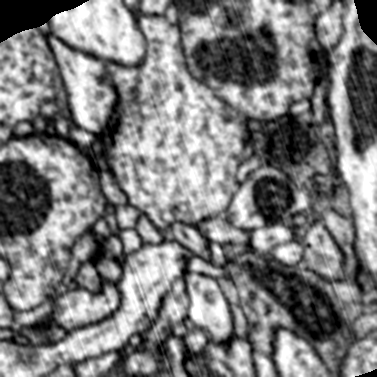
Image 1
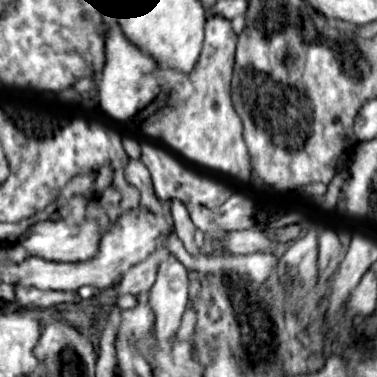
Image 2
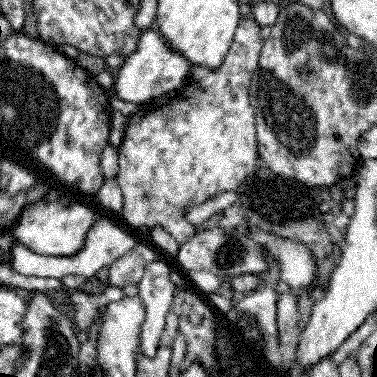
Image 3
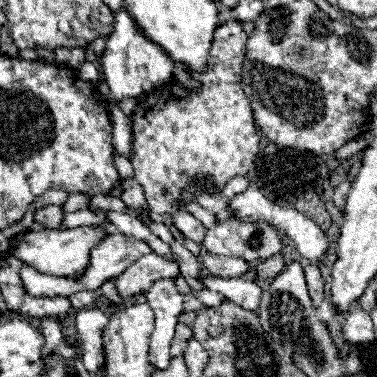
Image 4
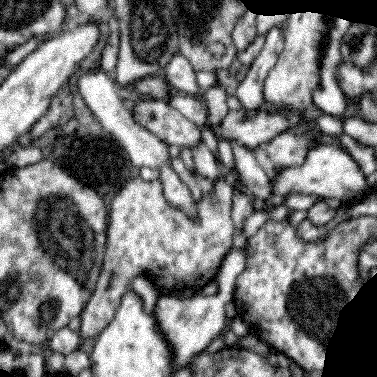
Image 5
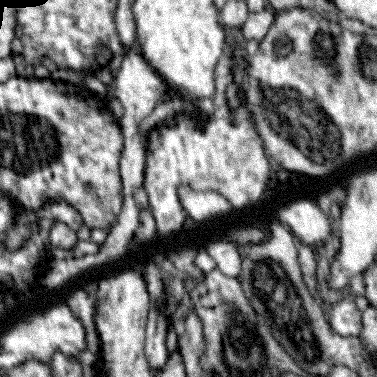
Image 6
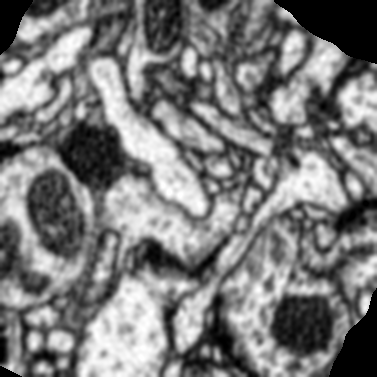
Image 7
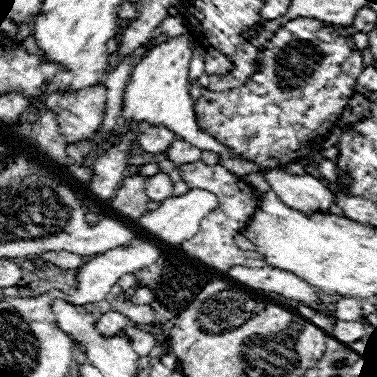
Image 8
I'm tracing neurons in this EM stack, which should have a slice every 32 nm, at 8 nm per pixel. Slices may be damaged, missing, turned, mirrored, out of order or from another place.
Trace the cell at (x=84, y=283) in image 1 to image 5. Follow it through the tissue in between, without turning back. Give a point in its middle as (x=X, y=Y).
(x=320, y=213)

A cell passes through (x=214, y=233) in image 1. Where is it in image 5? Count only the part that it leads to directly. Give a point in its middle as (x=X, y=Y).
(x=202, y=157)

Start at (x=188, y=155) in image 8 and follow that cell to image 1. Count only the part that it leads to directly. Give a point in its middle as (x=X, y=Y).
(x=127, y=216)

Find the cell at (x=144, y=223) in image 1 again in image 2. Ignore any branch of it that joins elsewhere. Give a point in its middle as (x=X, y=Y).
(x=150, y=200)

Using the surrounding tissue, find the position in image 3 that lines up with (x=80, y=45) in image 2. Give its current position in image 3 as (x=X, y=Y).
(x=118, y=29)

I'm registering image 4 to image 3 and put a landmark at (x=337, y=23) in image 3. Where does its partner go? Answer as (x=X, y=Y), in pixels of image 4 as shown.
(x=320, y=0)

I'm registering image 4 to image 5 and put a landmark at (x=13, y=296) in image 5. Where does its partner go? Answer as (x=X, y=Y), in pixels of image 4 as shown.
(x=312, y=28)

